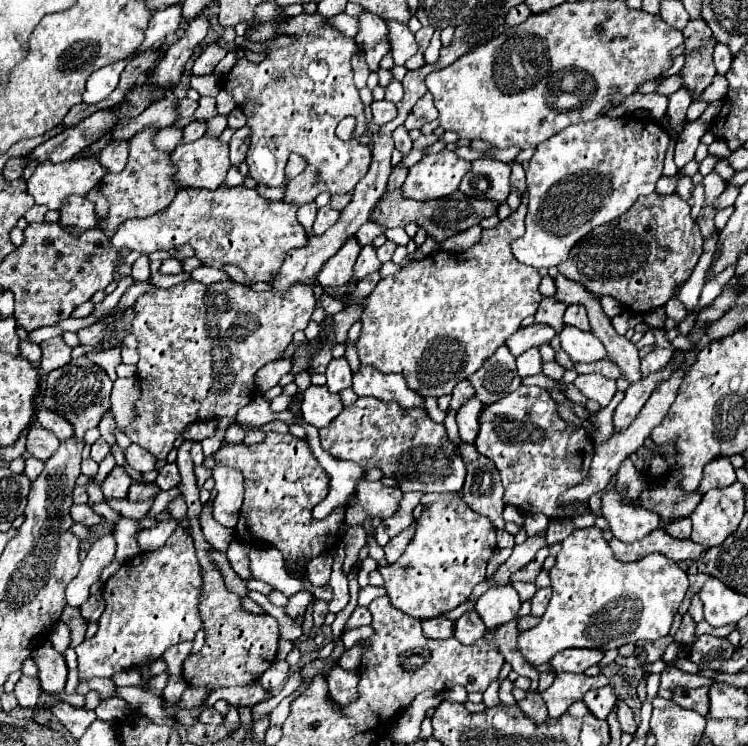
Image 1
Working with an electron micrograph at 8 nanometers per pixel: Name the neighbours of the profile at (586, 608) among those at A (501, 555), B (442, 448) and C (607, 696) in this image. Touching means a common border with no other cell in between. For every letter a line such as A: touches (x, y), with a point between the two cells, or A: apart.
A: apart
B: apart
C: apart

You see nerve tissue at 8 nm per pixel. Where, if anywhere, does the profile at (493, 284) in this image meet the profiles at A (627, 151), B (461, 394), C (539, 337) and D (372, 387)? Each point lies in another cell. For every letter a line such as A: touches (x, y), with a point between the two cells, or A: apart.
A: touches (522, 236)
B: touches (457, 383)
C: touches (513, 334)
D: touches (395, 373)

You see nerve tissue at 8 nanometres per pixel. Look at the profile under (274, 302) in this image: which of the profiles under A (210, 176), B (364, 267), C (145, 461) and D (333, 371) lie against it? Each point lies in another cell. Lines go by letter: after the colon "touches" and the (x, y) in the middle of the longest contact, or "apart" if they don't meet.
A: apart
B: apart
C: touches (147, 449)
D: apart

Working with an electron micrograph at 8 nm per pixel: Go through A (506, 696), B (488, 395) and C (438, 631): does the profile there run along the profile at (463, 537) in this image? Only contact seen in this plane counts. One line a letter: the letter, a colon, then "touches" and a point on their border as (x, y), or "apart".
A: apart
B: apart
C: touches (431, 617)

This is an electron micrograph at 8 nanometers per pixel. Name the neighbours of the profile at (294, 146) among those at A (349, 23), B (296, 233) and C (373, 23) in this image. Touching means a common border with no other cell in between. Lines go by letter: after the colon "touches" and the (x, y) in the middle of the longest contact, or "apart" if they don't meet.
A: touches (338, 30)
B: touches (289, 203)
C: touches (356, 44)

